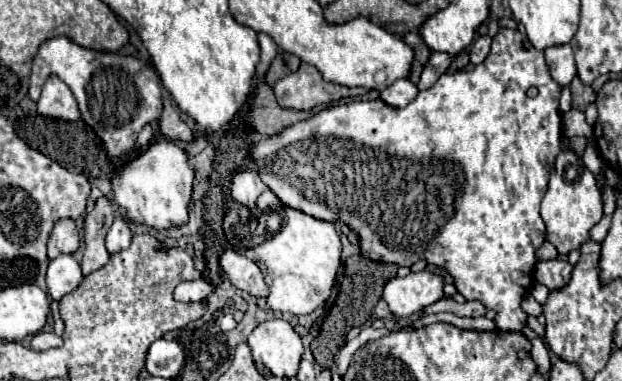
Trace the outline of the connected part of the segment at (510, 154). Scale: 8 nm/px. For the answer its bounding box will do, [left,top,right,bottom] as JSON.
[253,28,562,332]

